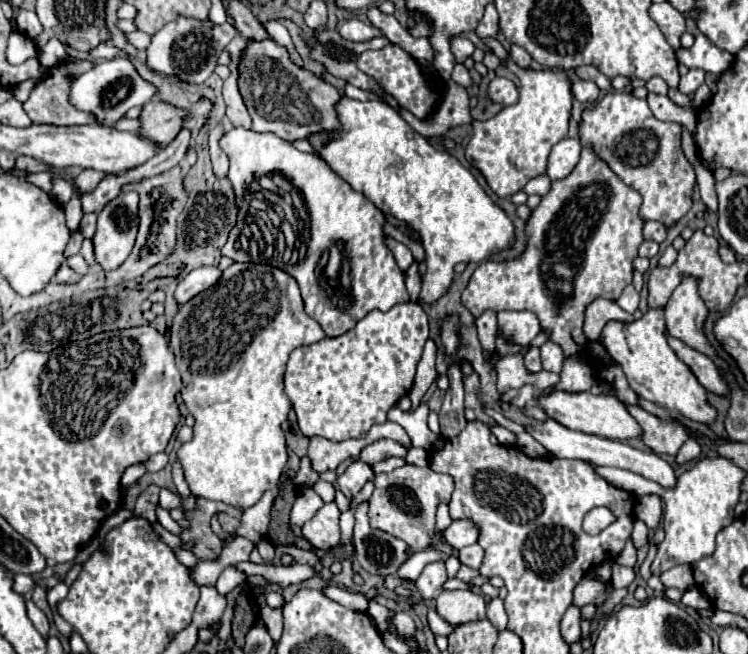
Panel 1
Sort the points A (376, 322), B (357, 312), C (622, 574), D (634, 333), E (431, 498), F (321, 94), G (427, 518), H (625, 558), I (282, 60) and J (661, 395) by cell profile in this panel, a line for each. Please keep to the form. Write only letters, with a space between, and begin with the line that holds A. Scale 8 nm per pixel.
A
B
C
D J
E G
F I
H

